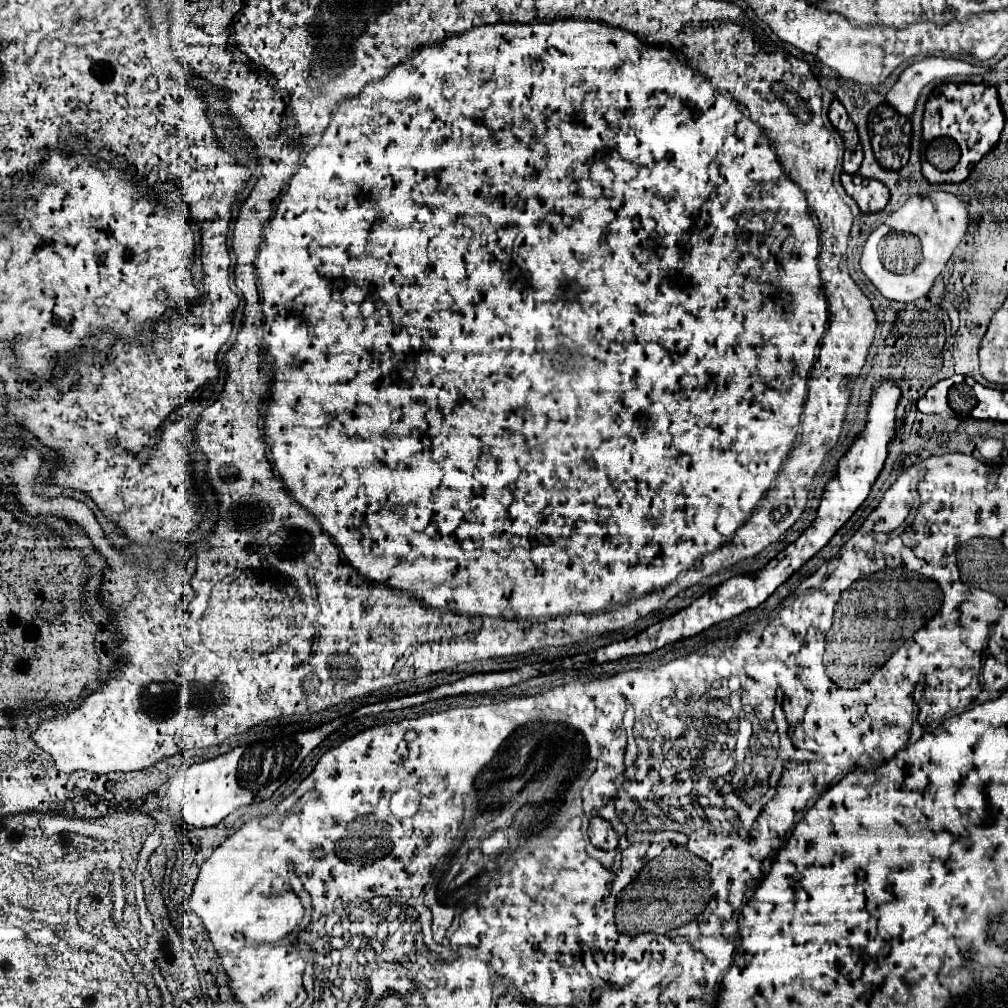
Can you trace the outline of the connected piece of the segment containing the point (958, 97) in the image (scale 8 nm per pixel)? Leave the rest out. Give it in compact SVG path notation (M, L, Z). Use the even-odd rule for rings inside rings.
M943 83L929 95L923 115L921 161L923 173L931 183L961 183L983 155L999 141L1005 115L999 105L997 89L975 83Z

